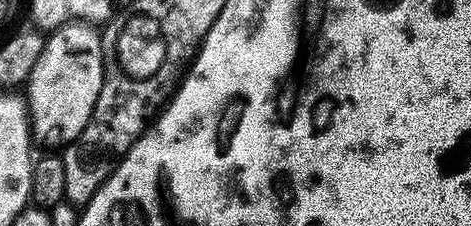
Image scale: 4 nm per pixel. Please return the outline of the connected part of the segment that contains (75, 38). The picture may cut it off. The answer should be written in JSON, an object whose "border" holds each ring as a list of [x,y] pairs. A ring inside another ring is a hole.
{"border":[[[73,20],[47,35],[42,56],[38,56],[26,83],[32,137],[39,145],[63,148],[84,131],[94,104],[98,104],[98,92],[102,92],[104,69],[104,43],[95,25]]]}

